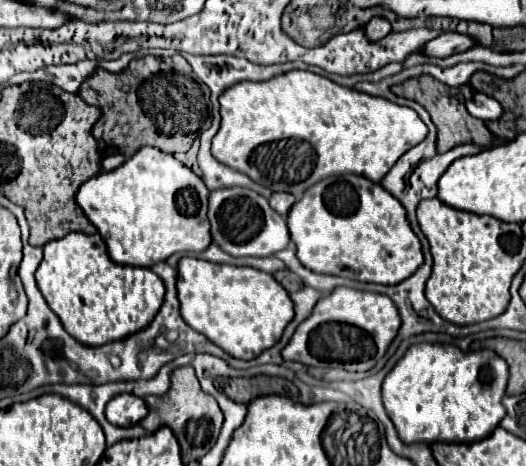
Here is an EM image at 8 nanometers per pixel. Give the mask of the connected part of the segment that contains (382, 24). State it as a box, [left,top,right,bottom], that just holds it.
[364,17,390,41]

